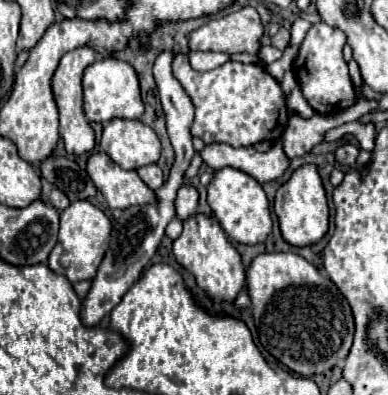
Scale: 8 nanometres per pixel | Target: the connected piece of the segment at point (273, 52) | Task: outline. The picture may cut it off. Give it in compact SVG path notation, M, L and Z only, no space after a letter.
M265 44L265 46L259 50L257 58L259 58L259 62L263 62L265 66L269 66L269 64L275 62L277 58L281 58L281 50L277 50L277 48L271 46L271 44Z

